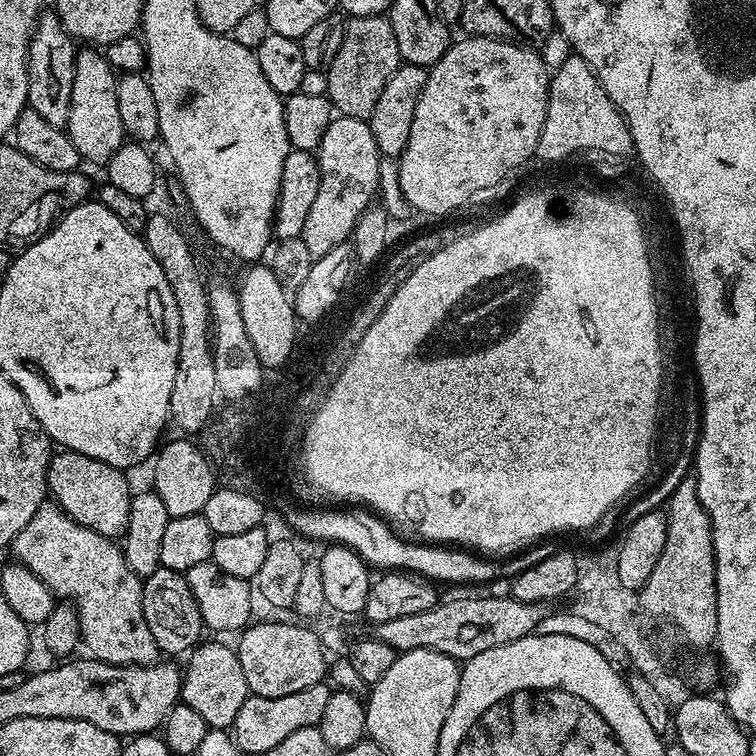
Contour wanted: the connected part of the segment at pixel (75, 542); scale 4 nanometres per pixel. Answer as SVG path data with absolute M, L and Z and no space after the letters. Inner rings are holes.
M45 502L26 522L26 526L12 539L10 552L16 555L15 563L32 573L52 591L53 597L67 602L75 608L80 623L80 639L83 647L89 648L95 659L107 664L155 664L158 649L150 626L142 614L143 579L130 570L121 545L115 539L98 534L66 515L55 502Z

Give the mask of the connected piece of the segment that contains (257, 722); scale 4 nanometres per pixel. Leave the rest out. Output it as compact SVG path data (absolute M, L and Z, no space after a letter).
M321 682L306 686L306 690L298 690L298 694L282 694L282 698L262 698L249 694L246 702L242 702L242 710L238 710L238 718L234 718L230 735L249 754L266 754L274 750L282 738L294 734L294 730L317 727L332 693L333 689L327 683Z

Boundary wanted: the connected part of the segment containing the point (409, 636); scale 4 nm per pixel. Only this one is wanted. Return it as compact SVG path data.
M508 594L488 598L460 598L441 601L421 614L410 614L380 623L375 627L374 636L399 653L410 649L434 649L454 657L458 662L466 662L486 650L535 633L538 623L549 613L549 607L545 604L518 602Z

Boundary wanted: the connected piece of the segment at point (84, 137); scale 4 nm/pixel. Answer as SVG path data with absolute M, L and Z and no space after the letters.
M84 46L77 51L66 131L70 142L74 142L81 161L107 165L108 159L125 143L122 117L118 115L117 79L117 70L108 64L107 57L95 47Z

